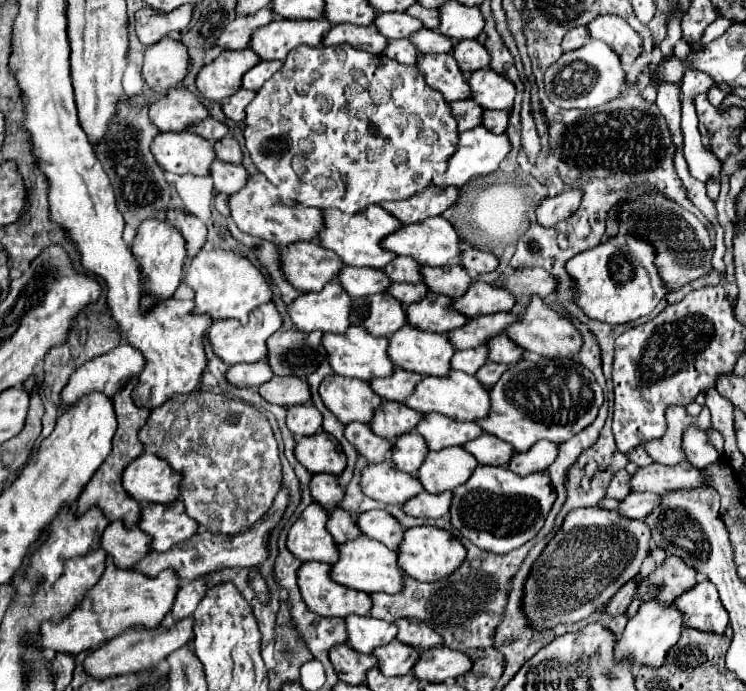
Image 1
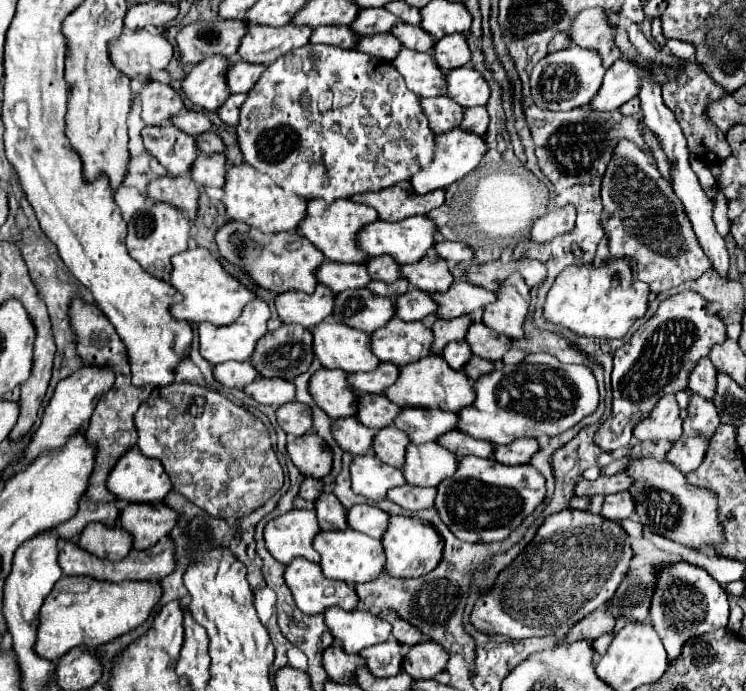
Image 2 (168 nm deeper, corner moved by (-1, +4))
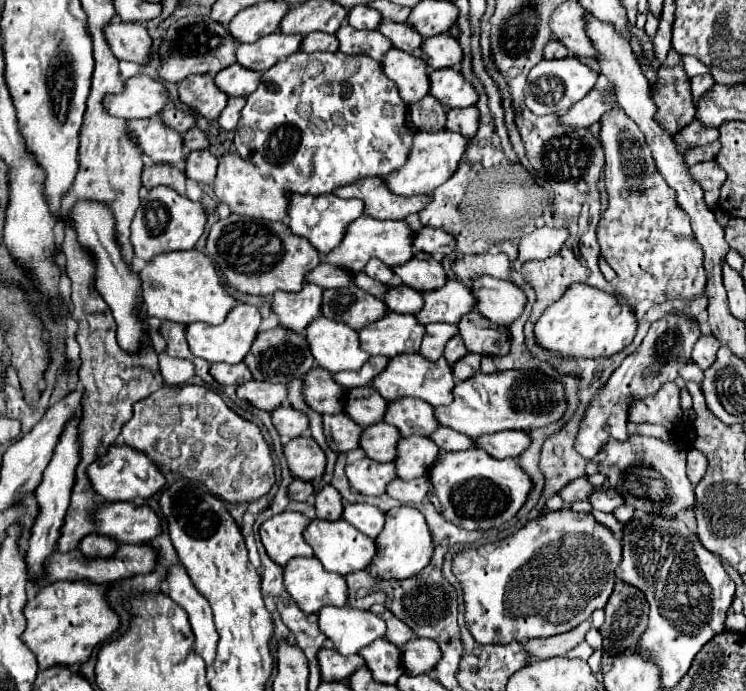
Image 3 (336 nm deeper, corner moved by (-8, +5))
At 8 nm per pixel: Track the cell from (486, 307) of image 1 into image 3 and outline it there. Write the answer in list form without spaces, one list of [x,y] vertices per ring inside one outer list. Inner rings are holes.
[[[449,280],[443,288],[423,294],[425,306],[417,314],[417,320],[423,324],[431,322],[447,322],[457,324],[463,314],[469,314],[477,308],[471,286],[465,286],[457,280]]]

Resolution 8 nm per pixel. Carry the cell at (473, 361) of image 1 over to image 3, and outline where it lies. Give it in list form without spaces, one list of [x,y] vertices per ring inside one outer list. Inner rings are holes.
[[[455,336],[455,338],[451,338],[451,340],[447,342],[443,356],[447,358],[447,362],[455,364],[455,362],[459,362],[465,354],[467,354],[467,348],[463,346],[463,340],[461,340],[459,336]]]

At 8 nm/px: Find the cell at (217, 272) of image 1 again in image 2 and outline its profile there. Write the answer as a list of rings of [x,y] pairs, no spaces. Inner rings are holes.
[[[202,247],[188,249],[172,257],[170,283],[184,297],[182,303],[178,303],[176,307],[170,307],[170,315],[178,321],[188,321],[188,323],[208,321],[214,325],[230,325],[232,321],[238,319],[244,305],[254,299],[254,295],[242,283],[232,279],[224,271],[224,267],[210,255],[210,251]]]

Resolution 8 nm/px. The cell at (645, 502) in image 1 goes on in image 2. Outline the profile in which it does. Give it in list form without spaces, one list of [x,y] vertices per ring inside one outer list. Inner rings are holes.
[[[620,491],[620,493],[614,493],[614,495],[604,497],[600,515],[602,515],[604,519],[618,521],[618,519],[626,519],[626,517],[630,517],[632,511],[634,511],[632,495],[628,495],[628,491]]]

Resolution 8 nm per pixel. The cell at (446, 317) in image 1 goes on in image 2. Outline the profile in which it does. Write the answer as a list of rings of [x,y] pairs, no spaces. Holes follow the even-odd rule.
[[[408,289],[404,295],[396,299],[396,315],[404,321],[424,319],[426,315],[432,315],[436,311],[436,303],[430,299],[428,293]]]

